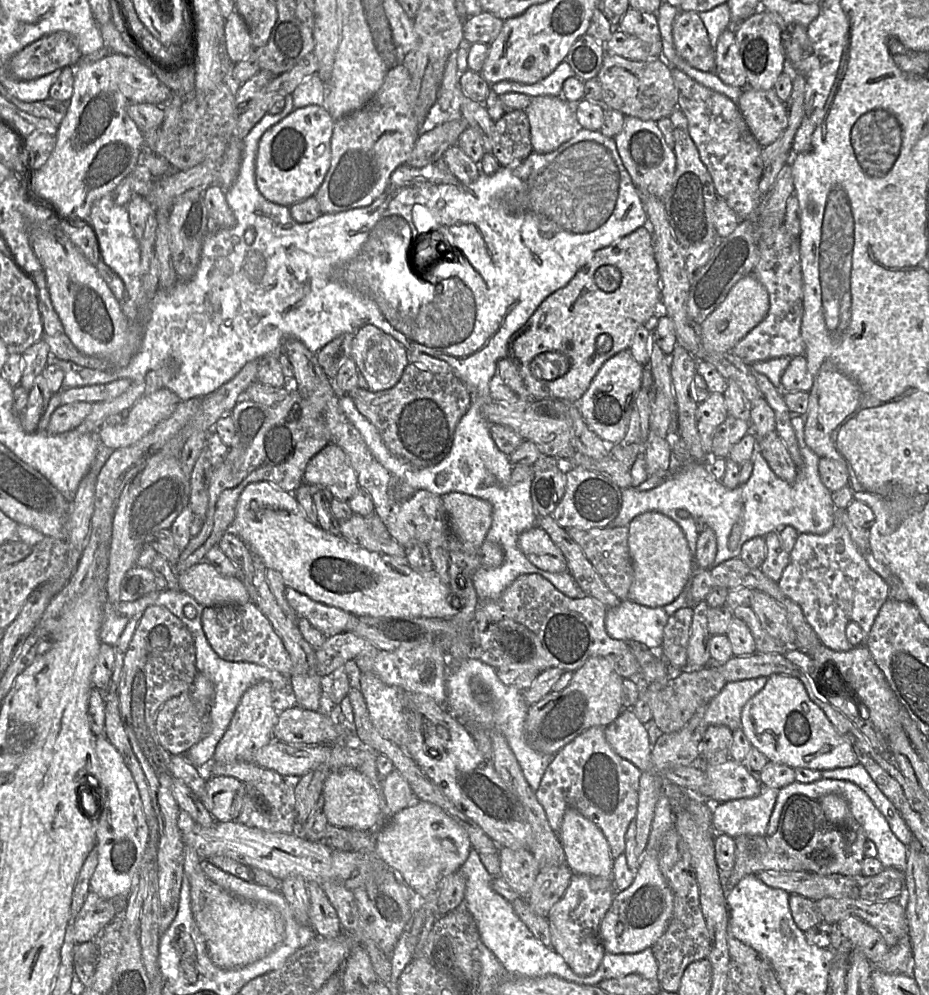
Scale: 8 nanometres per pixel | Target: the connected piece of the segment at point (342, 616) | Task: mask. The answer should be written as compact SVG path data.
M286 587L285 598L299 618L307 619L311 625L322 631L327 637L351 632L355 627L358 616L317 602L293 588Z

